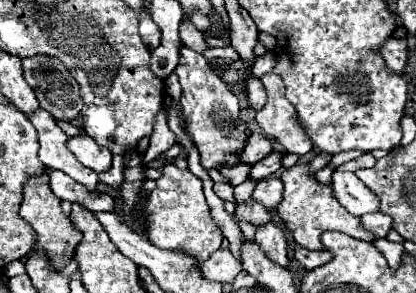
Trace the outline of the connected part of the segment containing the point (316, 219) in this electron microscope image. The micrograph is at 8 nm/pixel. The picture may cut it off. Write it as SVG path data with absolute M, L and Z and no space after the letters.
M295 165L281 175L281 181L285 183L285 193L283 193L283 201L277 207L277 215L283 221L285 229L293 235L295 243L299 243L301 247L307 247L307 249L321 249L319 235L323 231L341 231L345 235L351 235L351 237L363 239L363 241L375 239L373 233L365 231L359 225L359 217L355 217L355 215L347 213L343 207L339 207L329 185L317 183L317 179L313 175L309 175L309 171L299 171L299 169L307 169L307 165Z

